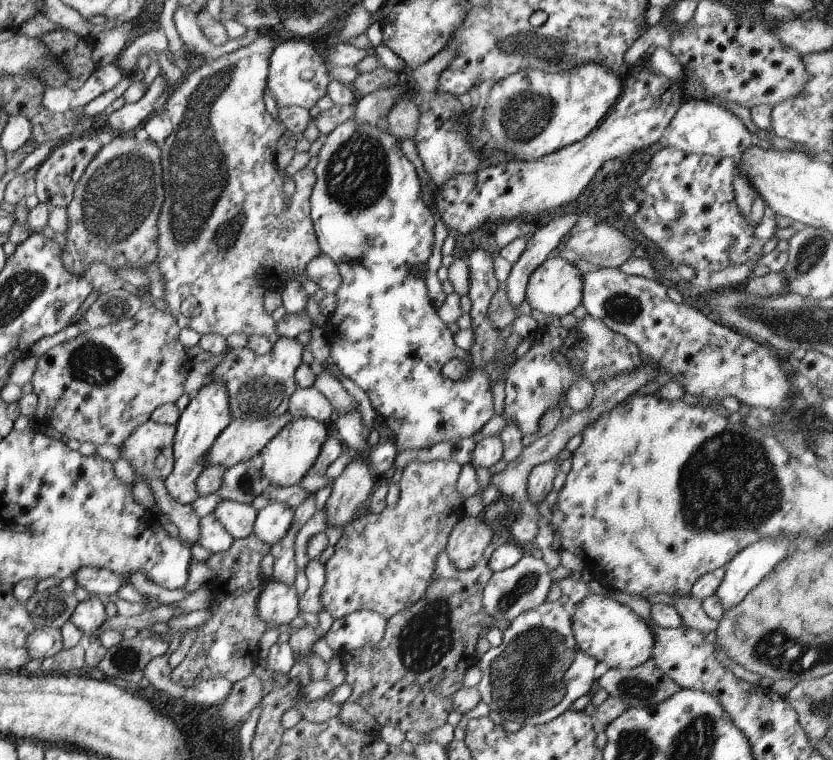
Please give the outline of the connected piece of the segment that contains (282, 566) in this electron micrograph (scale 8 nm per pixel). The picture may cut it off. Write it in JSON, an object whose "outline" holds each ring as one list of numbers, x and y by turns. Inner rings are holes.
{"outline":[[291,523,291,528,287,530,287,534,270,546,270,554,273,557,272,581,283,583,284,585,293,585,297,566,294,562,294,540,298,533,297,524]]}

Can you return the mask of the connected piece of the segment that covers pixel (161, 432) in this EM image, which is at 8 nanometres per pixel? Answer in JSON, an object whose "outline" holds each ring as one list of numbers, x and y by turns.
{"outline":[[150,418,139,424,125,440,119,444,119,454,125,458,133,470,136,480,149,480,149,478,163,481,174,466,174,453,172,450,175,425,159,424]]}

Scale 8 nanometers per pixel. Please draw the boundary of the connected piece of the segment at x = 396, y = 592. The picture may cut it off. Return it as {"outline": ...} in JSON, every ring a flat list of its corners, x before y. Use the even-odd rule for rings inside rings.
{"outline":[[453,460,409,462,404,466,398,482,400,491,395,506,385,505,376,514,367,511,342,528,342,534,333,547,333,554,324,562,325,582,319,594,323,610,333,619,343,618,361,609,377,612,388,619,396,612,409,608,423,596,431,582,437,554,444,550,451,529,464,515,464,500,459,498,455,490,458,471,459,465]]}

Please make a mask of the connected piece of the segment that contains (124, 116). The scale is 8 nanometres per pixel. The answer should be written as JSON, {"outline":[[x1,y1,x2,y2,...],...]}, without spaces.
{"outline":[[164,74,157,75,147,88,147,91,145,91,145,94,137,102,124,104,107,116,106,123,109,128,129,132,135,126,139,126,145,118,149,118,149,115,153,114,155,100,159,98,168,83]]}

